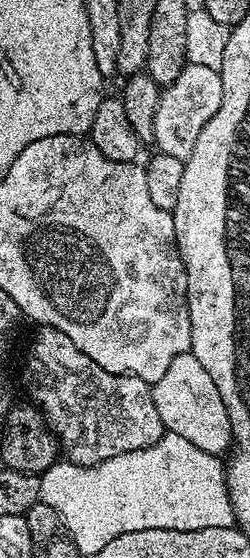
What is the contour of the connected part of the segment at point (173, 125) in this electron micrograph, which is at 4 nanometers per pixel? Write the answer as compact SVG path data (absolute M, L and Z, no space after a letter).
M184 65L181 75L173 79L173 83L169 83L159 94L157 115L153 119L153 143L158 152L186 161L189 155L193 155L193 147L197 144L197 135L201 135L201 127L205 127L205 123L209 123L209 119L217 115L217 107L221 107L219 70Z

